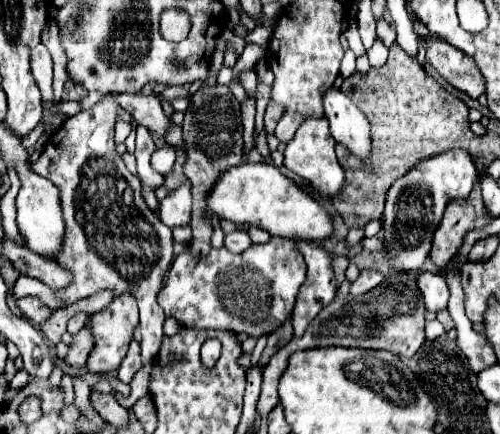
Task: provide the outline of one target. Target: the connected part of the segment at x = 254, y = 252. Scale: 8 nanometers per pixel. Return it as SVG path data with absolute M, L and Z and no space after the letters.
M271 237L269 243L251 245L245 253L231 253L227 247L211 249L199 261L191 251L175 257L171 271L157 295L167 317L193 329L229 329L261 337L279 327L293 311L297 289L305 281L305 259L297 241Z

